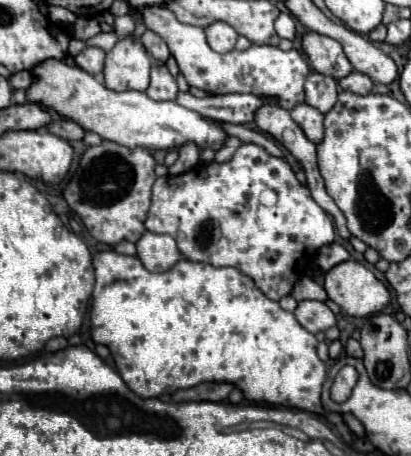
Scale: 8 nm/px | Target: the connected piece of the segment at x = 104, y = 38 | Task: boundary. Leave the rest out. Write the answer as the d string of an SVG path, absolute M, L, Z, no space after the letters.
M115 31L97 33L95 37L87 39L87 45L89 45L89 47L99 47L99 49L103 49L103 51L109 51L109 49L115 45Z

